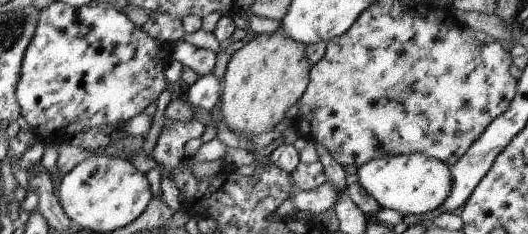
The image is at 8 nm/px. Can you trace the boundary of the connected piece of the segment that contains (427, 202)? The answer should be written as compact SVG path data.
M422 154L386 155L362 163L356 170L358 184L381 208L394 209L402 215L420 215L438 208L451 190L448 165Z

